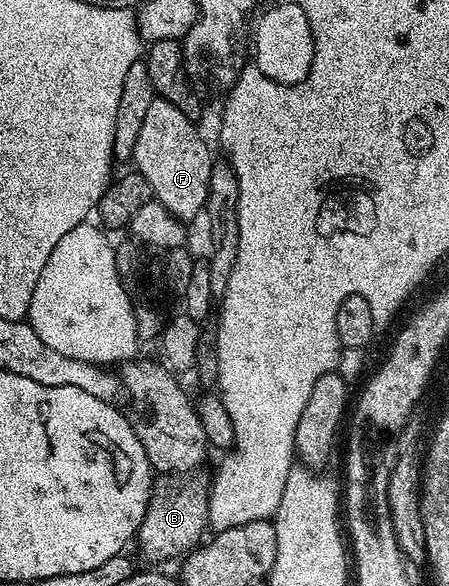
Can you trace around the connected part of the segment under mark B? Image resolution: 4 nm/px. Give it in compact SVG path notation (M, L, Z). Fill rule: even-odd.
M176 471L171 475L160 475L155 478L152 497L148 500L148 510L138 534L140 553L146 560L168 561L171 557L179 558L201 544L205 536L204 529L206 530L208 525L210 485L207 480L203 481L196 476L200 475L185 475Z

